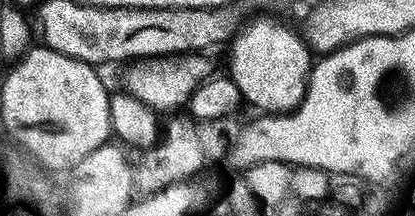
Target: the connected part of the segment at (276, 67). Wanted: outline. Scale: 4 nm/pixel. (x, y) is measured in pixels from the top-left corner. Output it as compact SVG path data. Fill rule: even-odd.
M252 17L241 26L240 30L232 36L230 46L232 52L228 55L230 78L238 85L243 102L253 103L268 113L291 113L299 107L304 95L308 92L308 77L312 74L314 55L307 43L299 34L296 35L284 23L279 23L272 17Z

